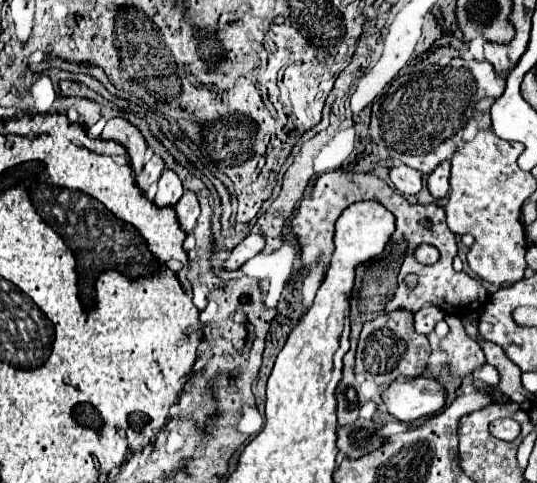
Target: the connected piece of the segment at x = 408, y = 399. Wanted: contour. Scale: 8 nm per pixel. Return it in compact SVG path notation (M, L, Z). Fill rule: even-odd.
M436 379L394 381L382 393L382 401L398 421L416 421L438 413L446 403L446 391Z

